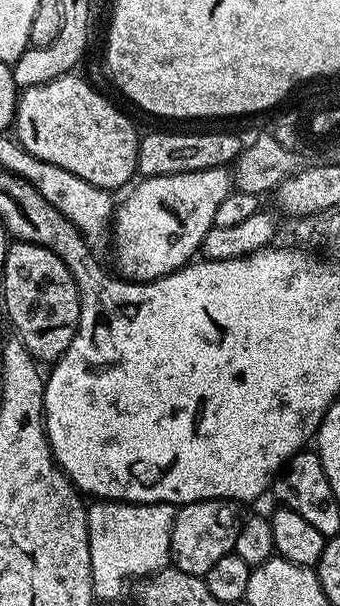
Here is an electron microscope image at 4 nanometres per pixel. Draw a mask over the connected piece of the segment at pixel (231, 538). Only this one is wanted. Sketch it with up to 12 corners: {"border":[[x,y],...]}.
{"border":[[178,511],[169,541],[174,567],[206,577],[236,549],[242,511]]}

